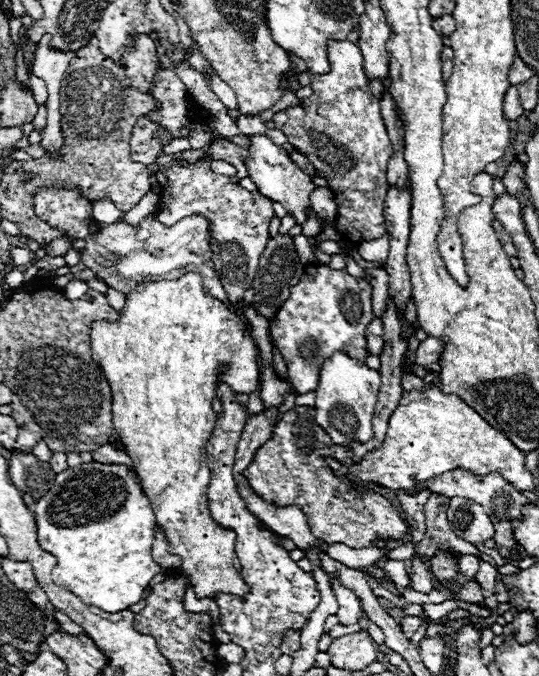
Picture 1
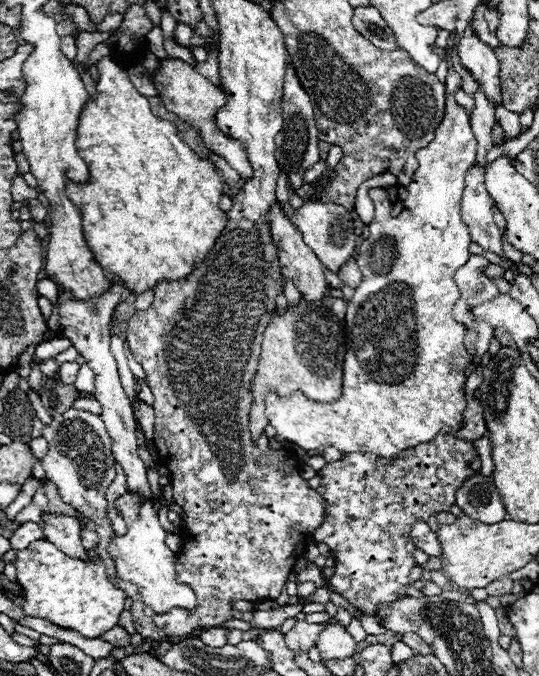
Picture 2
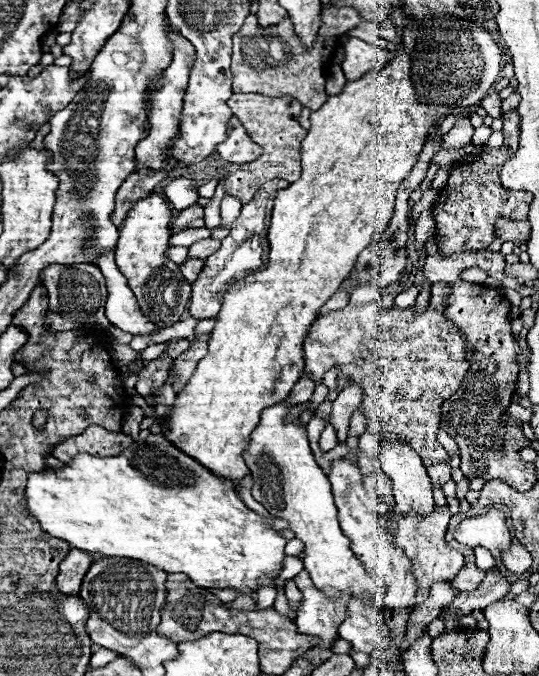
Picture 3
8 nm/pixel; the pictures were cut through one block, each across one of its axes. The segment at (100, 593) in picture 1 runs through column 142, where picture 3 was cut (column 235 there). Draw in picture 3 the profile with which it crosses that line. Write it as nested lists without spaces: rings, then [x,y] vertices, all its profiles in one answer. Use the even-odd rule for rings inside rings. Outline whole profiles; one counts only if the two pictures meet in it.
[[[150,434],[148,438],[136,440],[130,448],[126,448],[118,456],[98,458],[98,456],[90,456],[90,454],[82,452],[70,464],[62,464],[60,468],[46,468],[42,472],[30,474],[24,498],[26,498],[26,512],[40,522],[42,530],[48,532],[54,538],[66,540],[72,548],[80,548],[80,550],[86,550],[86,552],[92,552],[92,554],[102,554],[102,556],[118,556],[118,558],[142,560],[146,564],[156,566],[158,570],[168,572],[168,574],[186,574],[200,588],[216,588],[216,590],[220,590],[220,588],[230,586],[230,588],[236,590],[238,596],[252,596],[260,588],[258,578],[262,574],[276,574],[278,576],[278,572],[282,570],[286,540],[276,530],[272,530],[270,524],[260,514],[246,508],[246,504],[240,500],[240,496],[236,494],[236,490],[232,488],[230,482],[224,482],[222,478],[218,478],[216,474],[212,474],[210,470],[200,466],[194,458],[180,452],[176,446],[172,446],[168,440],[164,440],[162,434]]]

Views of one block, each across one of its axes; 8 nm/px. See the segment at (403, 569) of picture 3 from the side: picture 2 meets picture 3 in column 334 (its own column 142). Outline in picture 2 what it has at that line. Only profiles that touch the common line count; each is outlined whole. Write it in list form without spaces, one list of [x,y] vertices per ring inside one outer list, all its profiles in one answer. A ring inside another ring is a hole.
[[[112,280],[108,292],[104,292],[102,296],[96,296],[96,298],[88,298],[88,300],[76,300],[72,296],[72,292],[58,286],[58,310],[60,310],[62,332],[70,338],[72,346],[78,350],[78,354],[84,356],[86,364],[94,370],[96,415],[102,416],[106,430],[114,442],[112,452],[116,456],[116,462],[122,466],[122,470],[126,474],[128,492],[136,492],[140,498],[152,500],[154,496],[152,496],[152,490],[150,490],[150,484],[146,478],[146,468],[138,456],[138,440],[136,440],[136,424],[134,424],[132,406],[120,384],[118,366],[110,352],[110,320],[114,316],[114,310],[124,302],[124,294],[126,294],[126,288],[124,288],[122,280]],[[100,404],[102,404],[102,414]]]

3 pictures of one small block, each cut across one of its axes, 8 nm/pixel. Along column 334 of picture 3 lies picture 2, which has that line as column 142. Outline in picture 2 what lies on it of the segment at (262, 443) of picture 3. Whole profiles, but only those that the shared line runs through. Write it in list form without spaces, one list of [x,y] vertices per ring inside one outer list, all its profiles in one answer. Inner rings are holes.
[[[126,494],[124,498],[116,500],[116,508],[122,512],[126,526],[128,526],[126,534],[114,536],[112,544],[108,546],[108,552],[112,552],[112,558],[116,562],[118,576],[126,582],[136,584],[144,602],[150,608],[154,608],[156,614],[164,614],[172,608],[194,610],[198,598],[188,584],[180,584],[176,580],[176,554],[164,544],[166,532],[162,524],[158,522],[152,502],[144,502],[140,506],[136,494]]]

